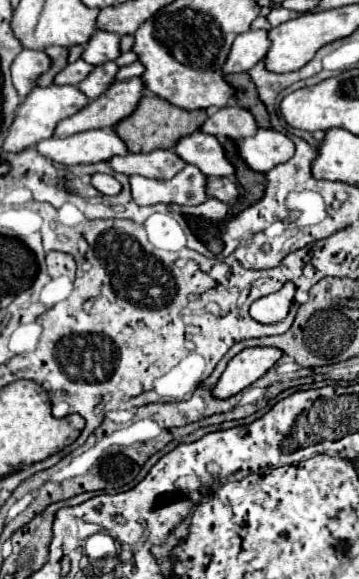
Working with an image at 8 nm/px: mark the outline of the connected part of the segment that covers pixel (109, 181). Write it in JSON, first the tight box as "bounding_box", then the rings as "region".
{"bounding_box":[91,173,121,195],"region":[[[97,173],[97,175],[91,177],[91,183],[103,195],[119,195],[119,191],[121,191],[121,183],[113,175]]]}

